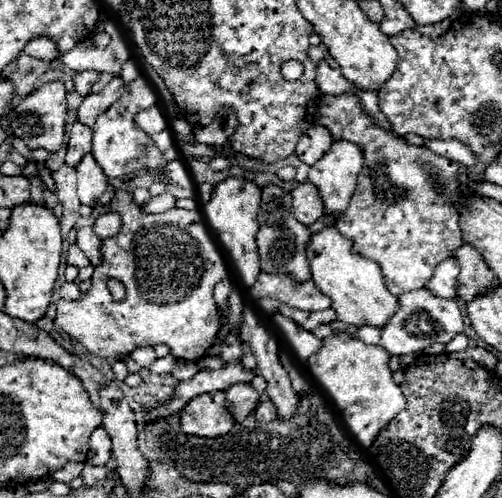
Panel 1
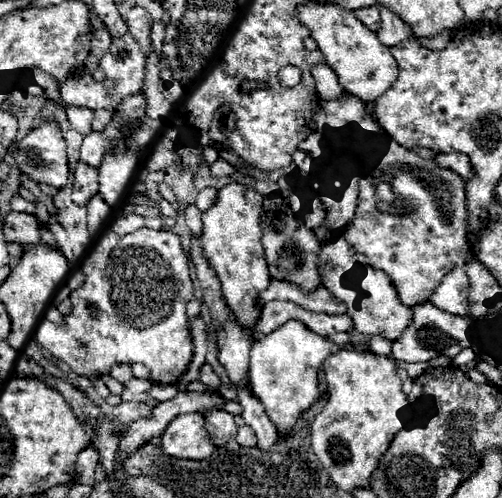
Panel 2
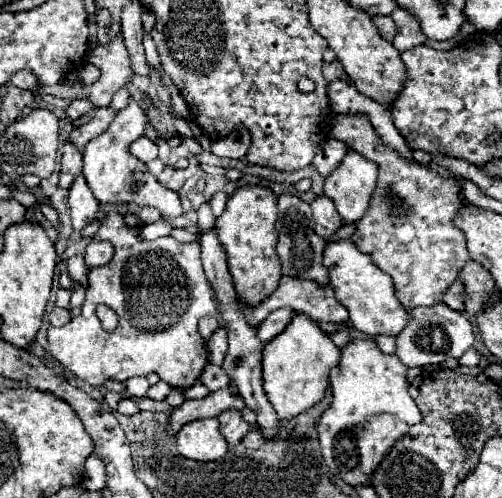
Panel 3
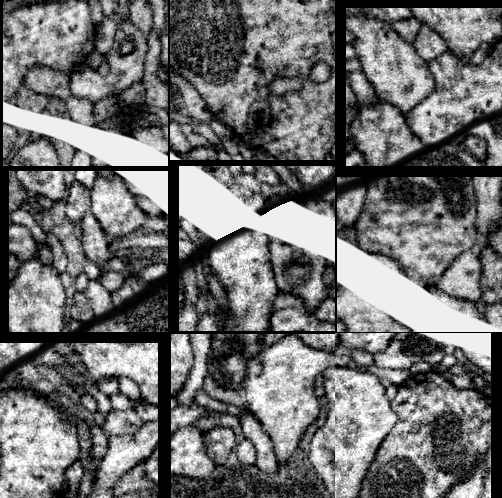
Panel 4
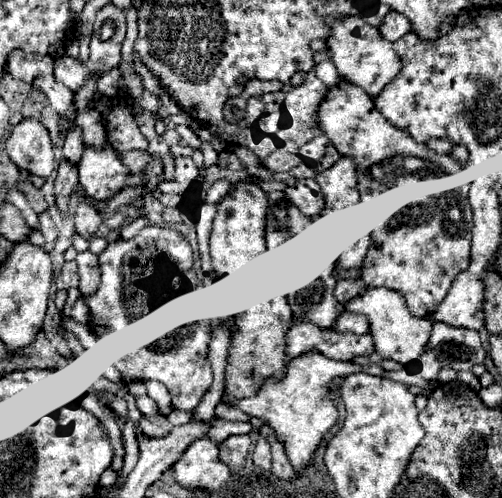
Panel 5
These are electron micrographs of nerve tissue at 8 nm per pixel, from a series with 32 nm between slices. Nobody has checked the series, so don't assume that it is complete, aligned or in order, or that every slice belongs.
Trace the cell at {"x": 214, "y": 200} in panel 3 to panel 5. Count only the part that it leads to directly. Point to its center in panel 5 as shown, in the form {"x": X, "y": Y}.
{"x": 220, "y": 190}

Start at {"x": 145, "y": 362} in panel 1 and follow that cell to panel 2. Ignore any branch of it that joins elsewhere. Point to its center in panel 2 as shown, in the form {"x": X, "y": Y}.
{"x": 123, "y": 374}

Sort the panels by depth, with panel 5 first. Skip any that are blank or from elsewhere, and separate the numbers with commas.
5, 4, 2, 1, 3

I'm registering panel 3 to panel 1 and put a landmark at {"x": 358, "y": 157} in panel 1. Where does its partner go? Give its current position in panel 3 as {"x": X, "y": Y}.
{"x": 370, "y": 173}

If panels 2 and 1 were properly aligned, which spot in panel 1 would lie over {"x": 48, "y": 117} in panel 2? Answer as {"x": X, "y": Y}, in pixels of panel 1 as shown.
{"x": 51, "y": 82}

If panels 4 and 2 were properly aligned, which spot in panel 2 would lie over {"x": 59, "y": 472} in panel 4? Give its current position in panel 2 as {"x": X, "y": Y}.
{"x": 75, "y": 457}

